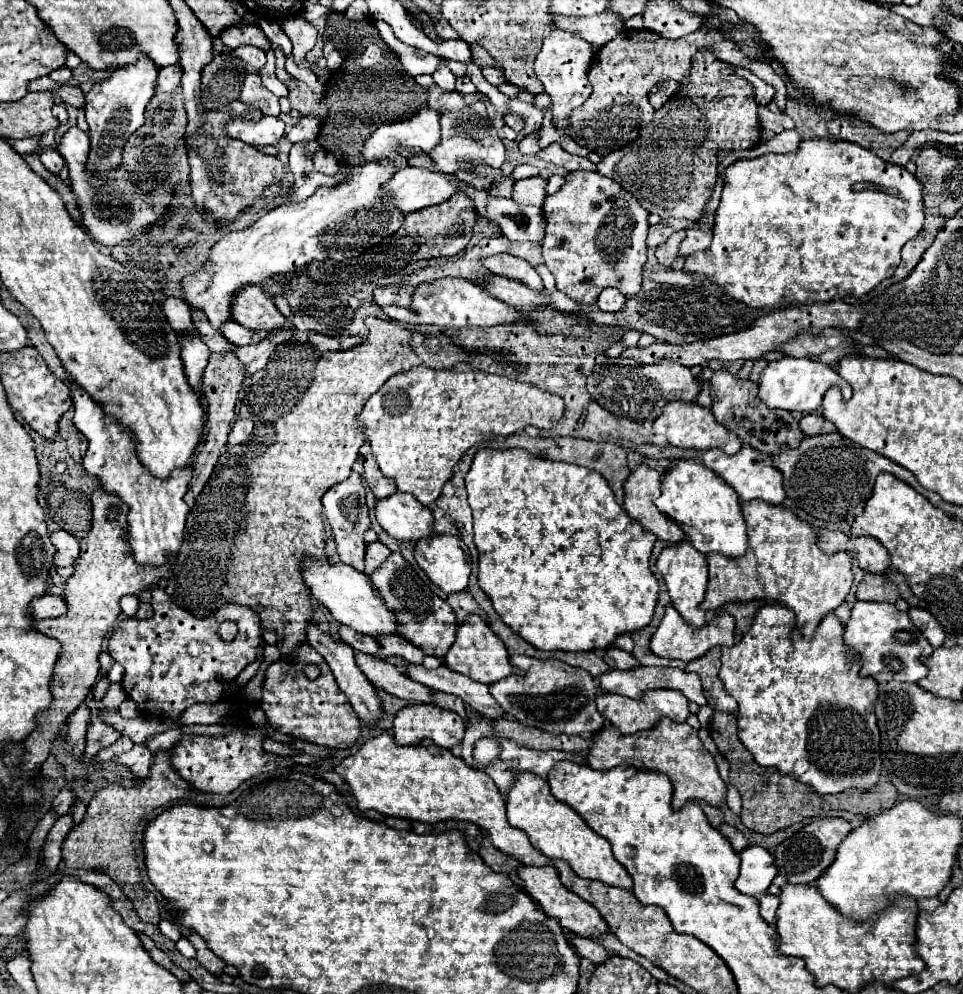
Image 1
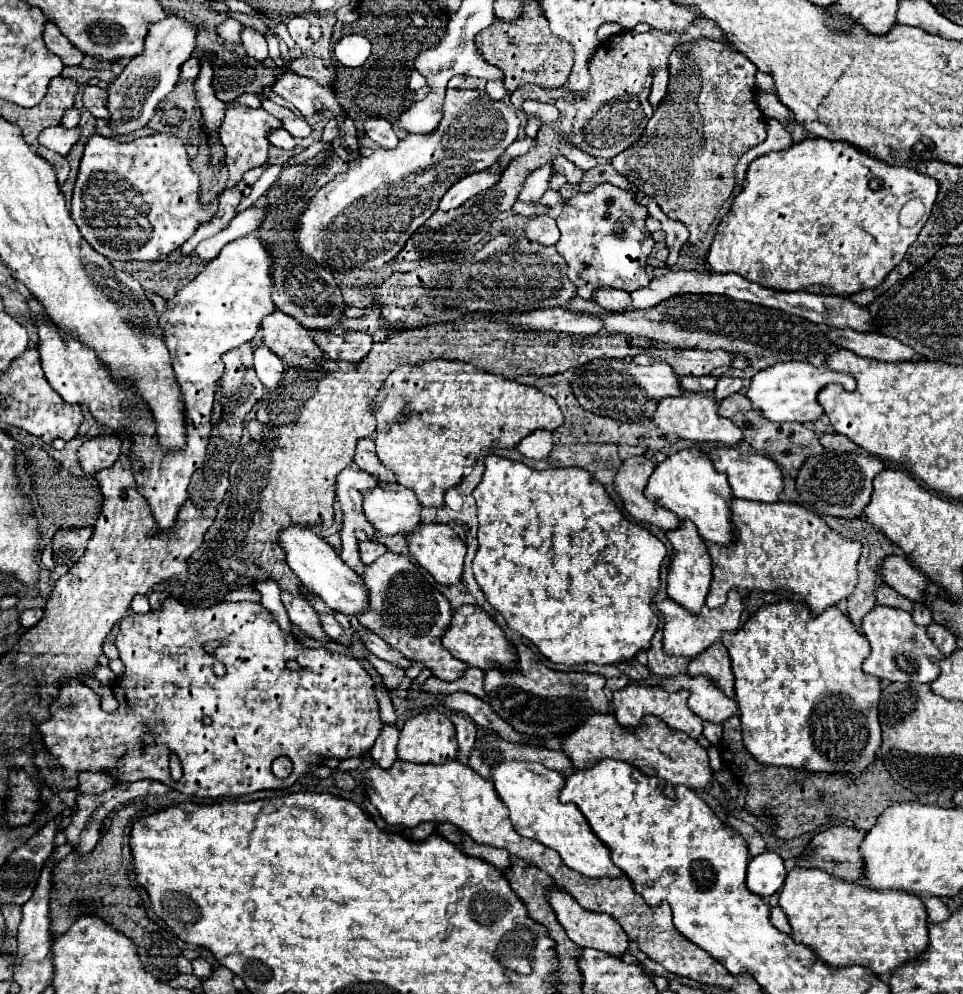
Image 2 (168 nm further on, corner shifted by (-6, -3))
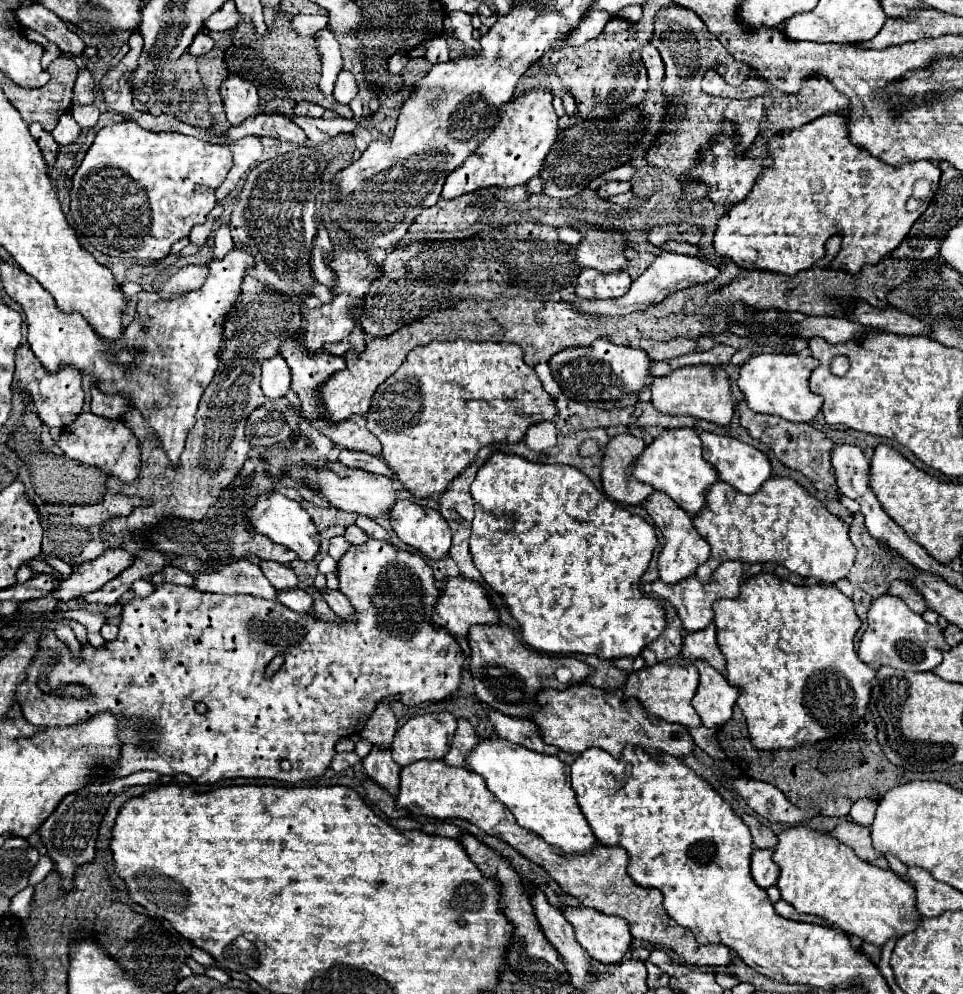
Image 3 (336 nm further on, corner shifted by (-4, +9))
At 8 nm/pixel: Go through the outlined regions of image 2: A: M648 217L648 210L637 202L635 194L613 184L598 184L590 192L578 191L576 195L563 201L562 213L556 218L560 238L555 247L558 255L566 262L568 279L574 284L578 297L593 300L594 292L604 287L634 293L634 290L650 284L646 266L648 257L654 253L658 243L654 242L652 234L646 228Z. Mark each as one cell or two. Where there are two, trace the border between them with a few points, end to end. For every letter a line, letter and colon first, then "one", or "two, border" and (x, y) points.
A: one

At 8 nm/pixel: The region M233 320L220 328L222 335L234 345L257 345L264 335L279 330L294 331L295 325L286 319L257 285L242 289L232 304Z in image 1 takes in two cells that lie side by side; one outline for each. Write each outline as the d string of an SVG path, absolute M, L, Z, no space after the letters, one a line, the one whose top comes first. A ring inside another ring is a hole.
M249 285L235 295L232 318L244 328L263 335L279 330L295 330L295 325L278 311L272 298L257 285Z
M234 320L225 322L219 331L230 341L230 344L239 346L257 345L264 338L263 333L244 328Z

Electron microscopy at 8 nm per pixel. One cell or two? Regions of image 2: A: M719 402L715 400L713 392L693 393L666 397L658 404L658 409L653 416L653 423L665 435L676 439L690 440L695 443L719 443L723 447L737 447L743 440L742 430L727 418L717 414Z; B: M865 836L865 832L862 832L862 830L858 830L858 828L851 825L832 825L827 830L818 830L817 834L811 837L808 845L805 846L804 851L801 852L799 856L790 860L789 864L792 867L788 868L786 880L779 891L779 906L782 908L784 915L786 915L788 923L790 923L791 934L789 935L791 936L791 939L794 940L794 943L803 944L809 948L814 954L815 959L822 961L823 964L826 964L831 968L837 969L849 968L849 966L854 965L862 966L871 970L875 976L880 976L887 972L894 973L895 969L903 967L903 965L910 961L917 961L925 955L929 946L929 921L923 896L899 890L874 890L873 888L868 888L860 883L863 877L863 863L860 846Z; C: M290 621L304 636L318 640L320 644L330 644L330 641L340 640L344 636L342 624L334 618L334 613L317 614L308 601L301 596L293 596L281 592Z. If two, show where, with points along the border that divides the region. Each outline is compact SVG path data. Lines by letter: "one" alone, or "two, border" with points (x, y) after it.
A: one
B: two, border (792, 867), (822, 869), (832, 876), (837, 876), (845, 881), (857, 880), (859, 882)
C: two, border (319, 615), (321, 627), (333, 639)

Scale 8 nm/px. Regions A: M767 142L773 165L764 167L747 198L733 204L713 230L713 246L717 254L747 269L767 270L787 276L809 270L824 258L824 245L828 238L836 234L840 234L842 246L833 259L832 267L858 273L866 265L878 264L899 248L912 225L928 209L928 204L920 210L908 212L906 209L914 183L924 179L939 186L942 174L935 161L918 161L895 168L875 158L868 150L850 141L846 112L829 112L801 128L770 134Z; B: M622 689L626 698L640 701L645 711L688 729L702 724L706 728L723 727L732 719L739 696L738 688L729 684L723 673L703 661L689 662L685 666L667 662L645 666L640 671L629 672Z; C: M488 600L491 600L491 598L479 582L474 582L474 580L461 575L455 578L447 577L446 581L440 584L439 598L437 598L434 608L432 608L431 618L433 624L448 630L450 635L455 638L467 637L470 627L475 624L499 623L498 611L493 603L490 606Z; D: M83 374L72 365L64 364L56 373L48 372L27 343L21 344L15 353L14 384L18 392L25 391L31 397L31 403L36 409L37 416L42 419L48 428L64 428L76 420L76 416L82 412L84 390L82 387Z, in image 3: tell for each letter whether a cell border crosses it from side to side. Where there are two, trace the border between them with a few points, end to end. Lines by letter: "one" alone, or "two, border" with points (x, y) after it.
A: one
B: two, border (696, 662), (698, 684), (690, 703), (702, 723)
C: one
D: one

